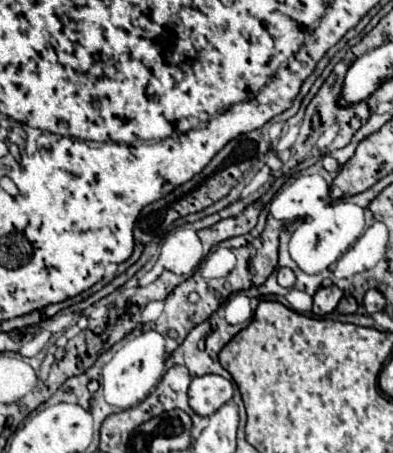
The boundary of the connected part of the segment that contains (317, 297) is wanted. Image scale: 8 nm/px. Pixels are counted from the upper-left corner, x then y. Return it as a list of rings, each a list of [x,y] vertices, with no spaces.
[[[335,285],[331,287],[321,287],[315,295],[313,295],[313,313],[317,317],[323,317],[323,315],[329,315],[331,311],[335,311],[335,307],[339,305],[343,297],[343,291]]]

